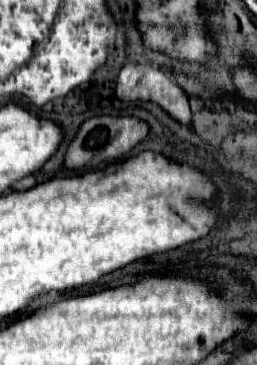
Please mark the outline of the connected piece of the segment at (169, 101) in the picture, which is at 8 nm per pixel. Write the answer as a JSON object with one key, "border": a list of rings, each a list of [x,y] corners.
{"border":[[[126,63],[118,75],[114,93],[122,101],[152,101],[180,125],[190,125],[188,97],[156,69]]]}

